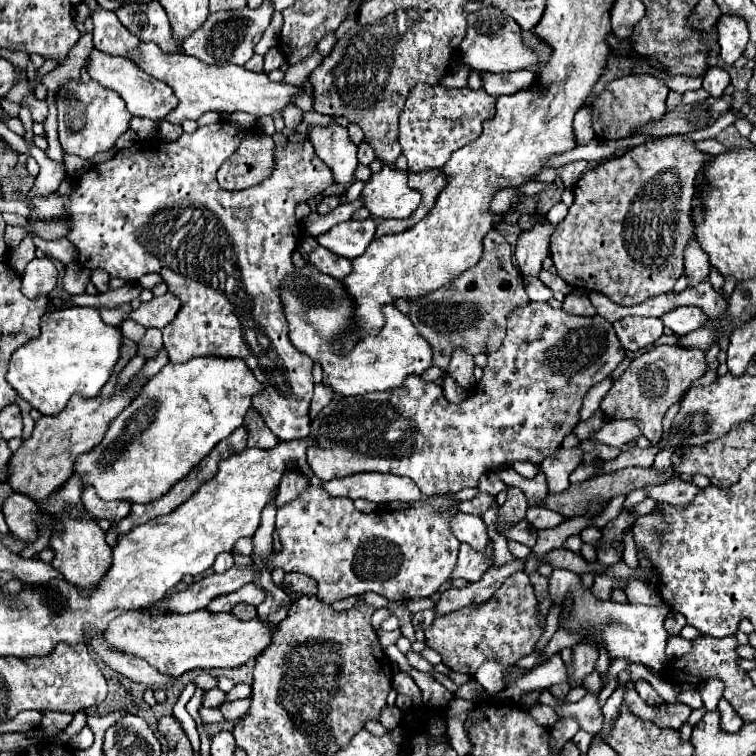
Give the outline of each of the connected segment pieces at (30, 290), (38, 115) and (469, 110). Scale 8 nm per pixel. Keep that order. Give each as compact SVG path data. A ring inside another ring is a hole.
M34 258L28 262L22 274L22 294L34 298L38 294L48 294L58 280L58 270L50 258Z
M32 98L32 100L28 102L28 108L30 108L30 112L32 112L34 122L43 123L44 120L46 120L46 116L48 116L48 104L46 104L46 102L42 102L42 100L38 100L38 98Z
M440 84L414 86L400 114L400 136L398 136L402 154L408 160L408 172L426 172L442 168L452 152L470 144L482 134L482 122L496 114L494 104L496 98L486 94L482 88L448 90L442 88Z

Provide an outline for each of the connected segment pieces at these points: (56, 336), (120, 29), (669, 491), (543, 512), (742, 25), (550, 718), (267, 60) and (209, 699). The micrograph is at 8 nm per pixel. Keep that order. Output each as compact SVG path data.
M66 306L48 312L40 326L42 334L12 354L6 380L40 414L56 416L66 408L72 394L98 396L120 358L122 334L100 318L98 308Z
M98 6L98 10L92 12L92 20L94 20L94 46L100 52L124 56L128 60L138 58L140 38L134 36L130 30L126 30L114 12L102 10Z
M676 476L674 480L668 480L662 486L646 488L646 492L656 502L668 502L672 506L686 506L690 502L690 498L694 498L698 494L698 488L692 482L684 482Z
M544 507L528 508L525 519L537 529L553 528L561 524L566 518L560 513Z
M722 16L718 22L718 44L720 44L720 58L726 64L734 64L748 42L748 24L742 16Z
M541 703L536 704L536 706L532 706L529 712L534 720L547 728L552 728L559 720L559 717L551 707Z
M270 48L264 56L264 70L276 70L284 64L284 56L278 48Z
M214 688L214 690L208 690L208 692L204 694L202 704L204 704L204 706L210 706L210 708L220 708L220 706L224 704L224 698L226 698L226 692Z

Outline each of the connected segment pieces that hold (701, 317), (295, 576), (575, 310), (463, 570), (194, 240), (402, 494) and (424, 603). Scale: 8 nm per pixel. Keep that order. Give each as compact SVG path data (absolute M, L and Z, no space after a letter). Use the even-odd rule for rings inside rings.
M682 306L682 308L676 308L676 310L668 312L668 314L664 314L660 320L664 322L664 326L672 328L674 334L684 336L684 334L694 332L700 326L704 326L704 322L708 320L708 316L700 308Z
M288 572L284 584L286 584L286 588L288 588L290 592L298 592L298 594L314 594L314 592L316 592L314 578L310 578L310 576L306 576L306 574ZM290 584L292 584L292 586L290 586Z
M578 292L566 294L566 298L562 302L562 310L568 314L576 314L576 316L594 316L596 314L586 292L584 294L578 294Z
M488 542L484 552L476 552L470 544L460 546L460 556L452 572L452 580L464 578L468 582L478 582L482 574L492 566L492 542Z
M218 122L198 128L194 134L182 134L174 142L162 138L136 140L132 148L120 150L112 160L94 164L84 172L76 180L78 184L70 196L62 198L58 192L34 200L24 194L20 196L30 202L32 214L44 220L58 218L64 212L72 214L72 232L68 240L78 248L78 260L84 268L102 268L110 276L130 284L138 282L144 274L158 272L168 292L182 302L176 318L162 330L168 360L188 362L196 356L242 358L264 386L264 390L252 398L252 406L262 414L266 426L278 440L306 438L310 434L308 406L315 385L313 360L290 342L290 328L280 300L280 284L286 276L294 274L292 254L302 238L302 224L294 216L296 206L320 196L334 184L334 178L330 168L314 154L310 140L288 140L276 146L274 174L270 174L266 182L240 192L222 190L216 182L216 170L228 158L228 152L238 148L244 134L246 130L232 122Z
M362 472L322 482L322 488L332 496L348 496L352 500L366 498L376 504L394 502L394 500L414 502L422 498L422 492L414 482L410 482L410 478L394 474L376 474L376 472Z
M414 598L406 600L406 607L411 614L415 614L419 611L431 609L435 604L430 600L430 598Z

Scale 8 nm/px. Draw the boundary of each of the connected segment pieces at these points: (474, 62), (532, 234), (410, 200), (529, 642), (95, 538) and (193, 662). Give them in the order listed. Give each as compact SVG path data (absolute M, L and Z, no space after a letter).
M482 8L478 12L468 14L466 18L468 28L466 36L460 42L460 54L462 62L478 72L510 72L510 70L522 70L536 64L534 50L526 48L520 38L520 26L506 14L502 14L496 8Z
M548 222L548 224L538 224L530 232L520 234L514 256L522 278L534 278L542 270L542 260L548 256L552 232L554 226Z
M384 166L378 174L366 182L362 194L362 206L370 210L370 216L380 220L386 218L406 218L418 204L420 196L406 184L406 172Z
M524 572L512 574L498 592L482 606L468 606L458 612L434 618L426 630L426 646L442 656L442 662L454 672L474 674L486 658L502 662L502 666L512 666L516 660L534 652L542 628L538 624L534 588Z
M84 512L84 518L76 520L68 514L56 516L60 522L56 526L54 538L50 538L50 546L54 548L56 556L52 566L66 578L66 582L78 586L82 596L90 596L92 590L98 586L98 582L104 578L106 570L112 562L112 548L104 540L104 530L92 520L90 512Z
M130 610L108 624L104 638L114 650L146 658L148 664L164 674L182 676L194 668L238 668L248 660L258 658L266 646L270 646L272 634L274 628L266 626L266 622L262 622L258 616L238 620L230 612L210 614L208 610L196 610L190 614L164 614L158 618Z

